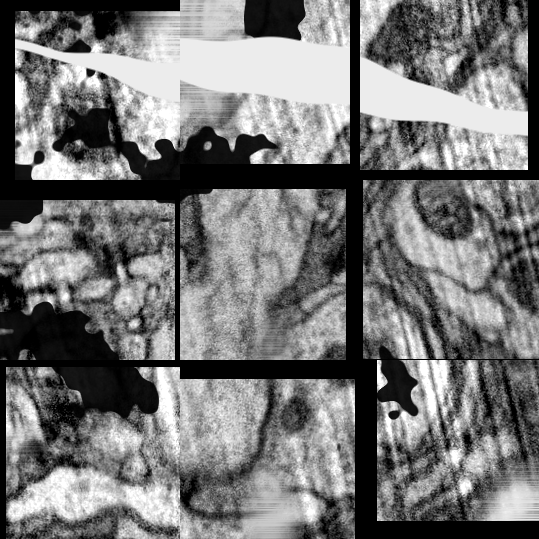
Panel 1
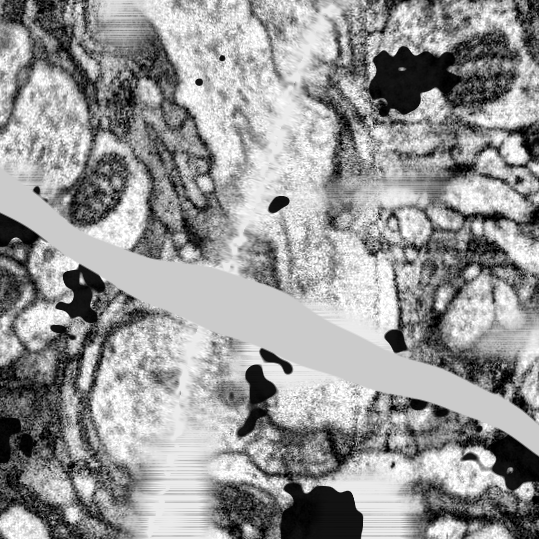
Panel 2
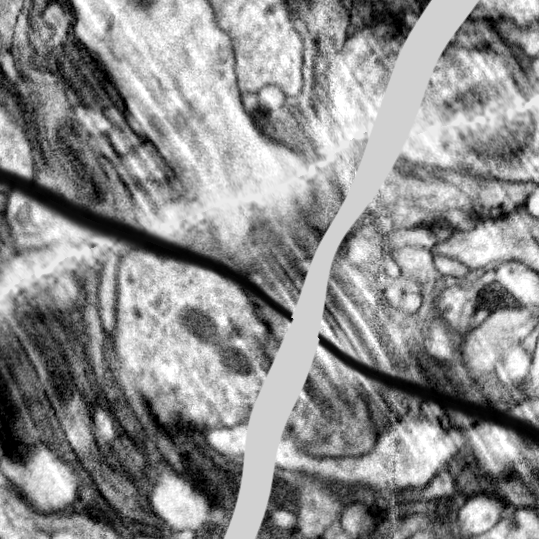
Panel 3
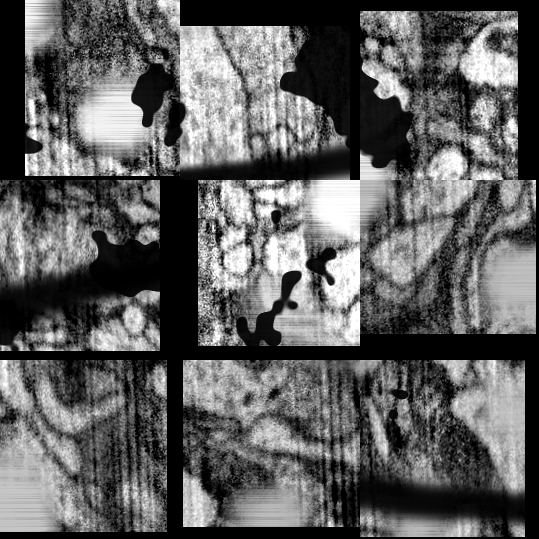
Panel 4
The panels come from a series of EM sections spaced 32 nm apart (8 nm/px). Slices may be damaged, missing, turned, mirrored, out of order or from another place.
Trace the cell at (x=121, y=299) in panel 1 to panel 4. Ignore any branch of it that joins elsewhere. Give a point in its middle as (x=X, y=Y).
(x=238, y=203)

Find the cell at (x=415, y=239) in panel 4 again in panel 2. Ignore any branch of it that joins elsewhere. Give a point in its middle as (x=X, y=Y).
(x=43, y=321)

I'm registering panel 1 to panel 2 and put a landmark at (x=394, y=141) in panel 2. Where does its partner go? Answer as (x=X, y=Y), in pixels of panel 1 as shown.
(x=149, y=207)

